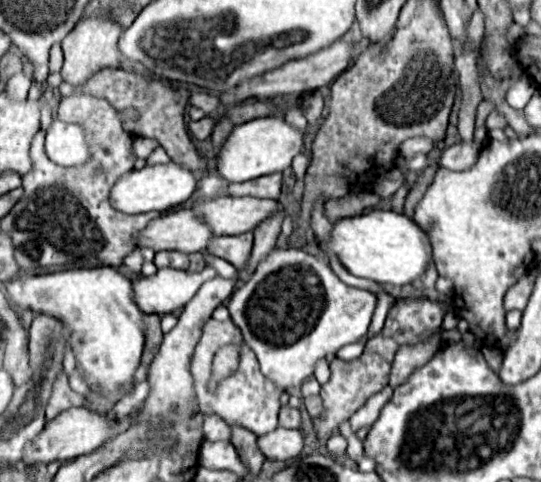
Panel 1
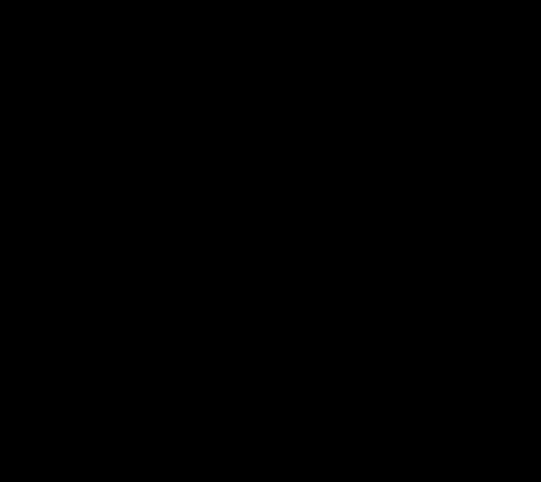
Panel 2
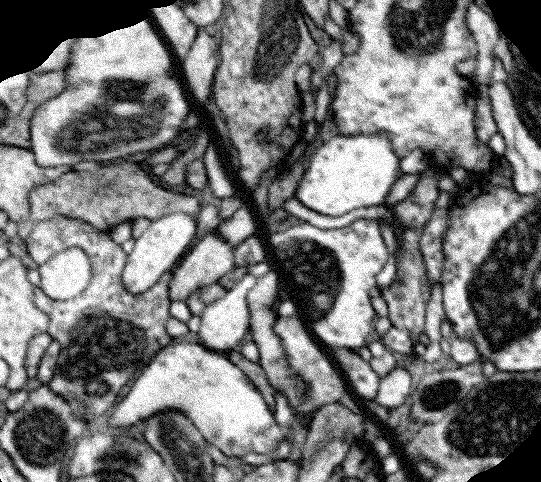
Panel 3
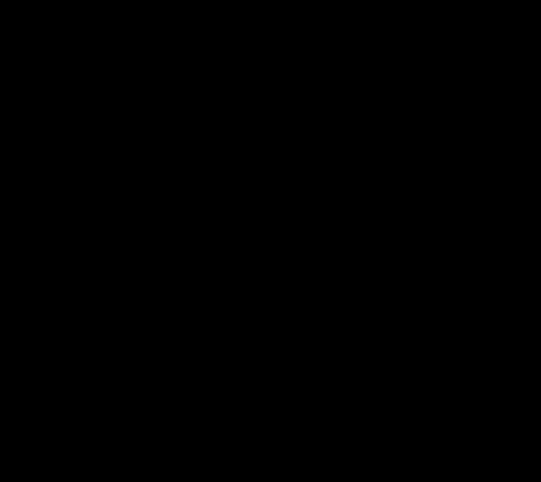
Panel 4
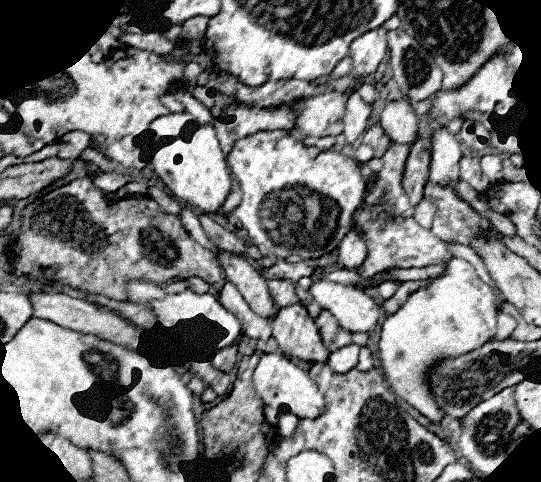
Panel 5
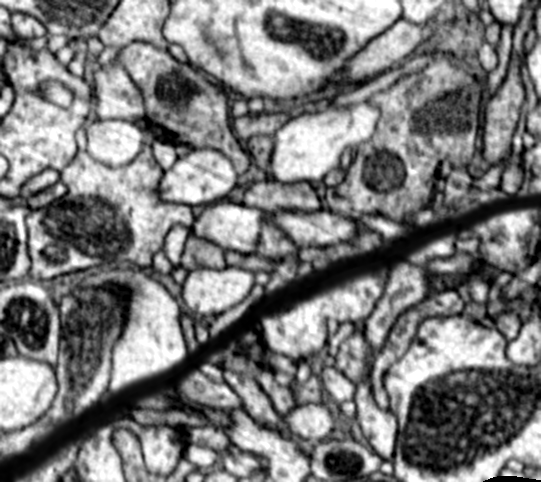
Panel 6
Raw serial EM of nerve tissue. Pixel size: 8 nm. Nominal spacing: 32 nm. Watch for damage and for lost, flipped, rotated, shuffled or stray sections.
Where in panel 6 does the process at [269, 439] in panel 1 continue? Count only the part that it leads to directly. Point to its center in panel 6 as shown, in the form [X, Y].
[312, 422]

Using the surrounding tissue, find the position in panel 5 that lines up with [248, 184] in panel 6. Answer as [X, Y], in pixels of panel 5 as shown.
[258, 344]

